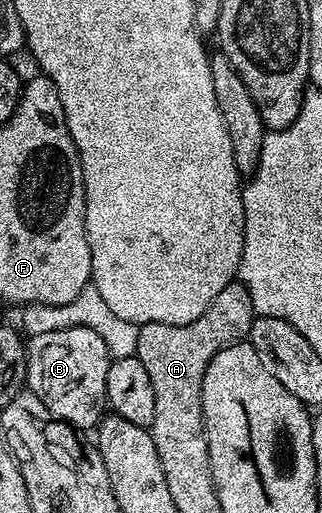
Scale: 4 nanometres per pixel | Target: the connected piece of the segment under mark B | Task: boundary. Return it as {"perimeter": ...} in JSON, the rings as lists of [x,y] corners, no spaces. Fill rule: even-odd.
{"perimeter":[[[88,327],[36,333],[28,341],[25,388],[34,393],[58,420],[72,426],[89,425],[100,419],[107,408],[106,384],[111,360],[104,339]]]}

